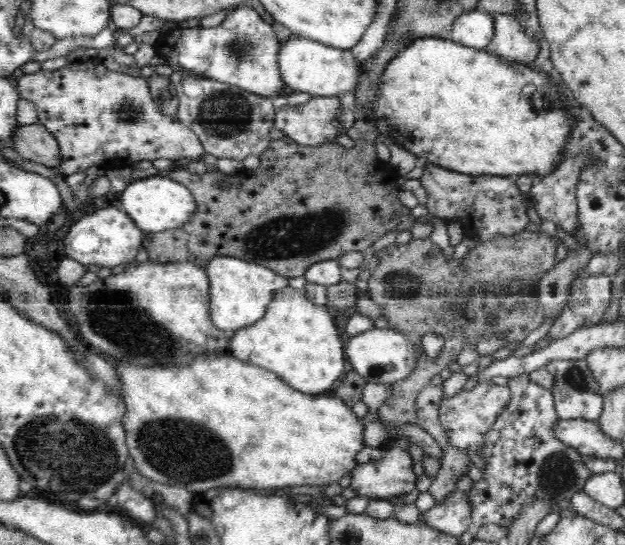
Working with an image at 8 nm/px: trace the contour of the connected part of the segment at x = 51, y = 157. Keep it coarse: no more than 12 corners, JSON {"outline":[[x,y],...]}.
{"outline":[[42,124],[16,127],[16,148],[45,169],[62,165],[57,139]]}

